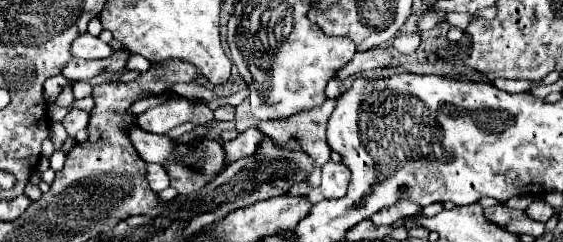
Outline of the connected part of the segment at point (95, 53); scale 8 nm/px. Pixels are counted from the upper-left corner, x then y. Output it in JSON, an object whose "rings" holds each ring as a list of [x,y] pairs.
{"rings":[[[83,34],[73,42],[73,56],[83,58],[83,60],[109,58],[111,54],[113,54],[113,48],[91,34]]]}

